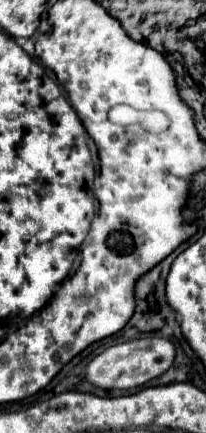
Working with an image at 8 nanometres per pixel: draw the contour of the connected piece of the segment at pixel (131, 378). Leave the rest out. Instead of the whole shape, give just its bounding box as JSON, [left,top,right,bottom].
[84,338,176,390]

